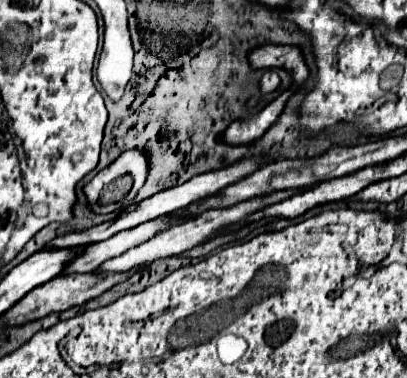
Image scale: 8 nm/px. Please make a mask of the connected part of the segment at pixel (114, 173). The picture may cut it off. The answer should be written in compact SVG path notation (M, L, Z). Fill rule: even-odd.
M126 151L126 153L122 153L112 165L108 165L106 169L102 169L90 183L86 183L82 187L82 191L84 191L86 199L88 199L88 209L90 211L94 209L94 213L112 213L112 211L116 211L118 207L122 207L124 203L128 203L136 195L136 191L146 181L146 175L148 175L148 159L146 159L146 155L142 151ZM122 175L130 175L132 177L132 189L130 189L130 193L122 201L118 201L118 203L100 205L98 203L100 191L110 181L114 181L114 179L118 179Z

